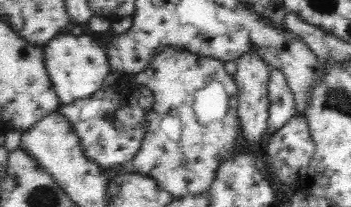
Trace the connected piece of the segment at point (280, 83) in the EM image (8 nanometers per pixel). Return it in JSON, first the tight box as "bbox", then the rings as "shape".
{"bbox":[267,68,295,134],"shape":[[[273,68],[269,73],[267,92],[267,98],[270,101],[267,132],[273,134],[281,129],[291,116],[295,116],[293,92],[291,92],[284,73],[280,69]]]}

